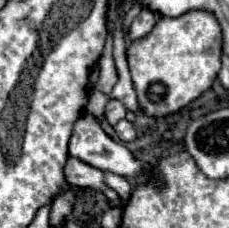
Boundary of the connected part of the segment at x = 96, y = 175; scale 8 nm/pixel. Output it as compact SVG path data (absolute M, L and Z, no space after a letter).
M68 158L66 166L64 166L64 176L66 176L66 182L70 186L98 190L110 201L115 201L119 198L118 194L106 184L102 170L98 170L94 166L88 166L88 164L84 164L84 162L76 160L76 158Z

